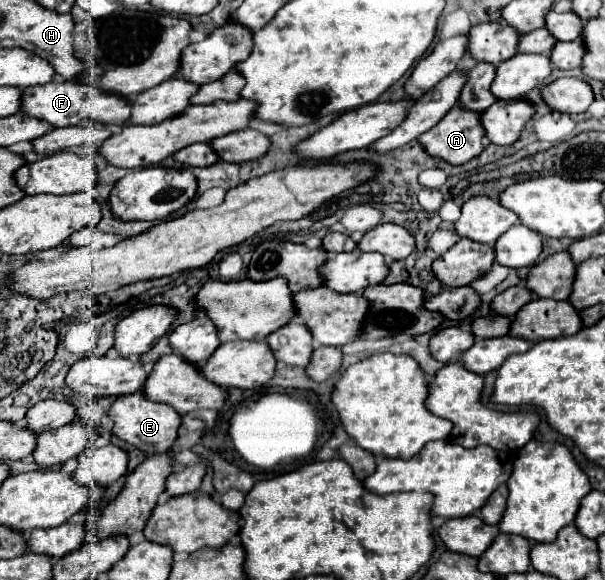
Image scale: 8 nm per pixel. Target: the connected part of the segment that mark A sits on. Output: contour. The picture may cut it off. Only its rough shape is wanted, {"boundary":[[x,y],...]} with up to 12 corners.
{"boundary":[[456,105],[420,139],[452,165],[484,149],[480,113]]}

